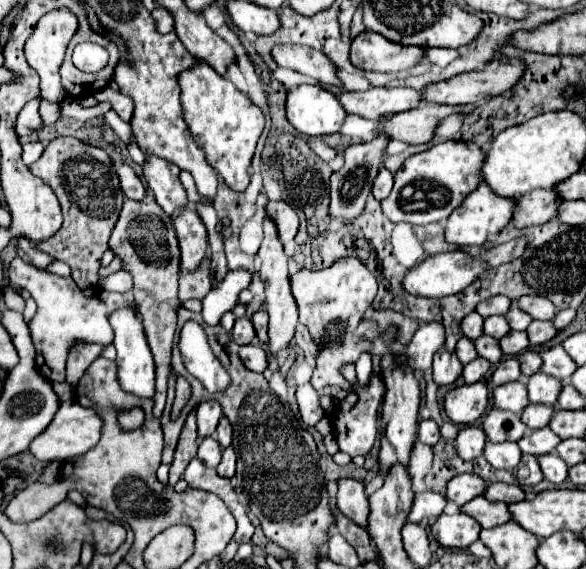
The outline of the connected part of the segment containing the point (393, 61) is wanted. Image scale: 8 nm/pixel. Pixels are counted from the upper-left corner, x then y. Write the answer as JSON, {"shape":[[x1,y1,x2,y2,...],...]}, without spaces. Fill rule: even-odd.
{"shape":[[361,32,351,44,351,62,359,70,399,72,409,70,425,58,427,48,403,46,377,36,377,32]]}

